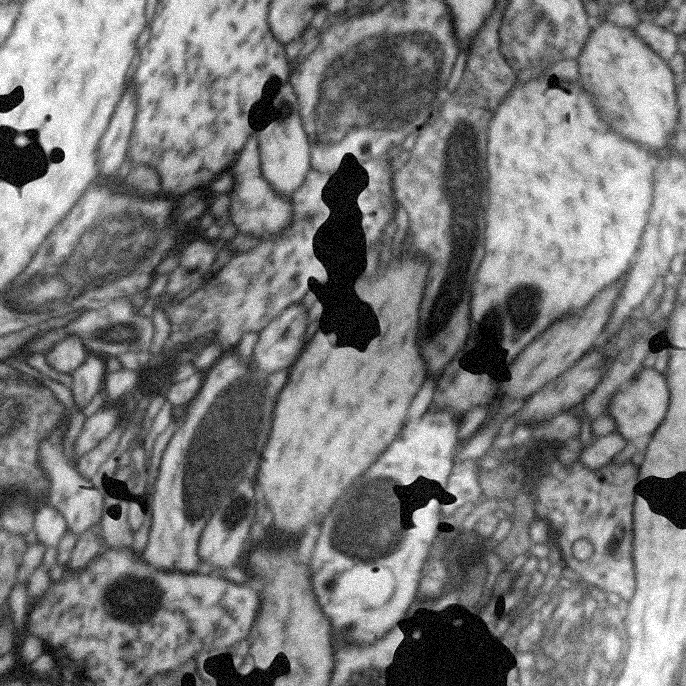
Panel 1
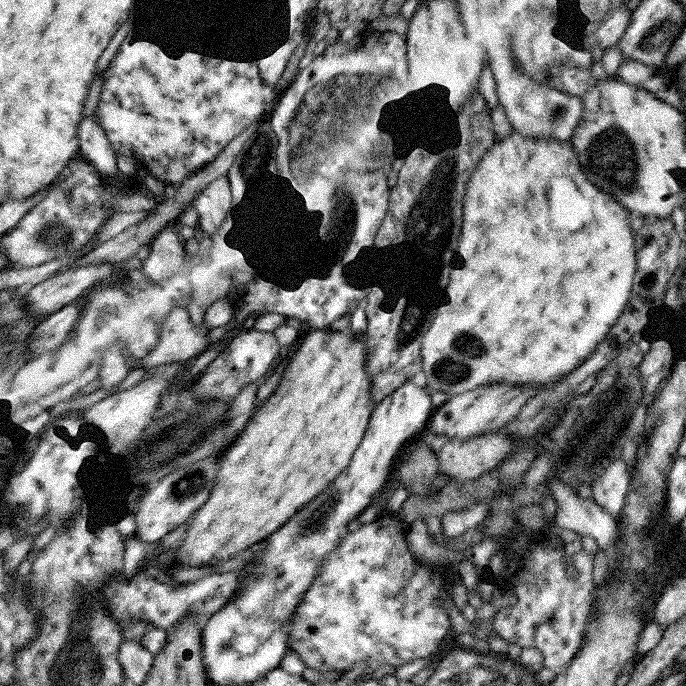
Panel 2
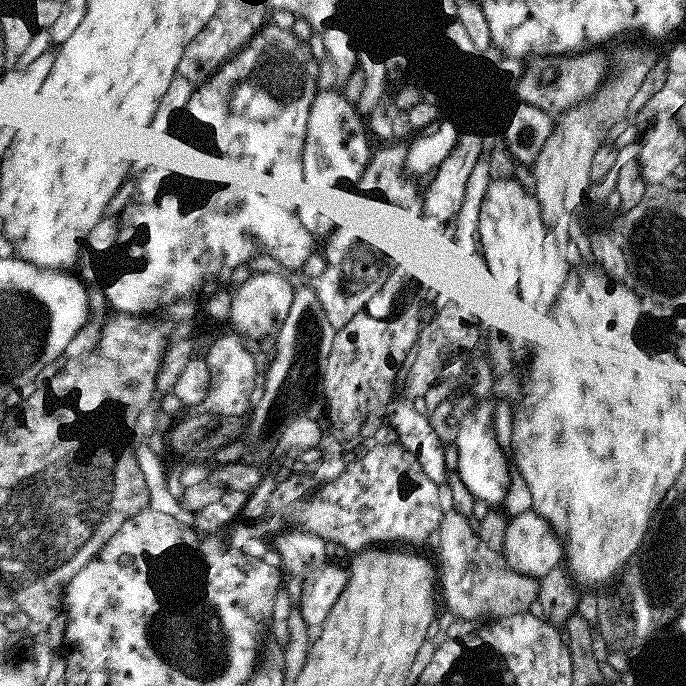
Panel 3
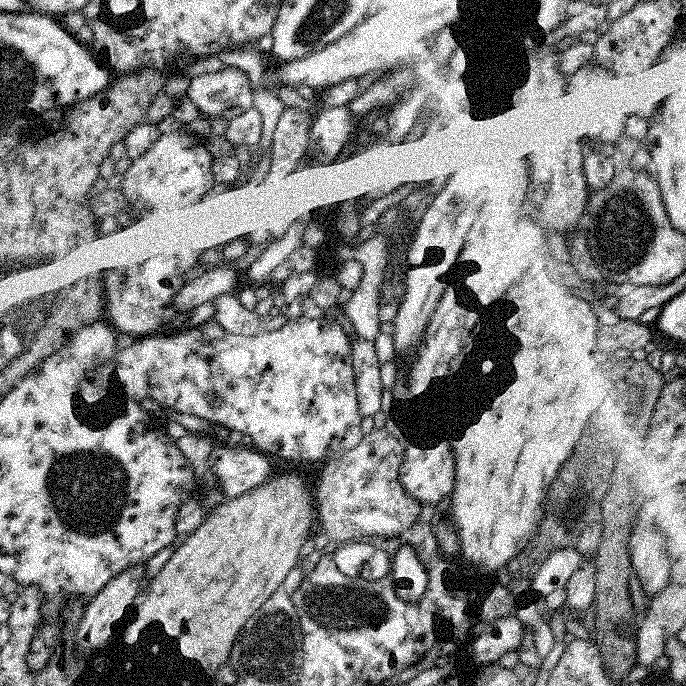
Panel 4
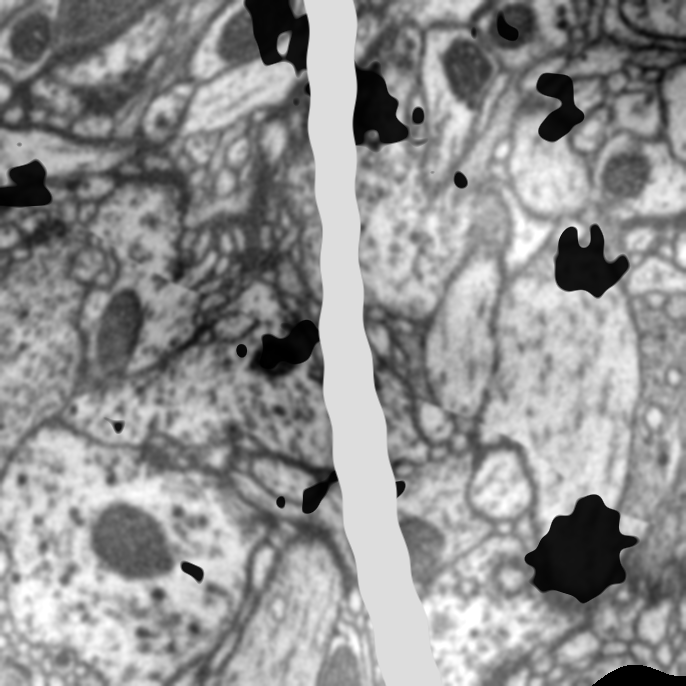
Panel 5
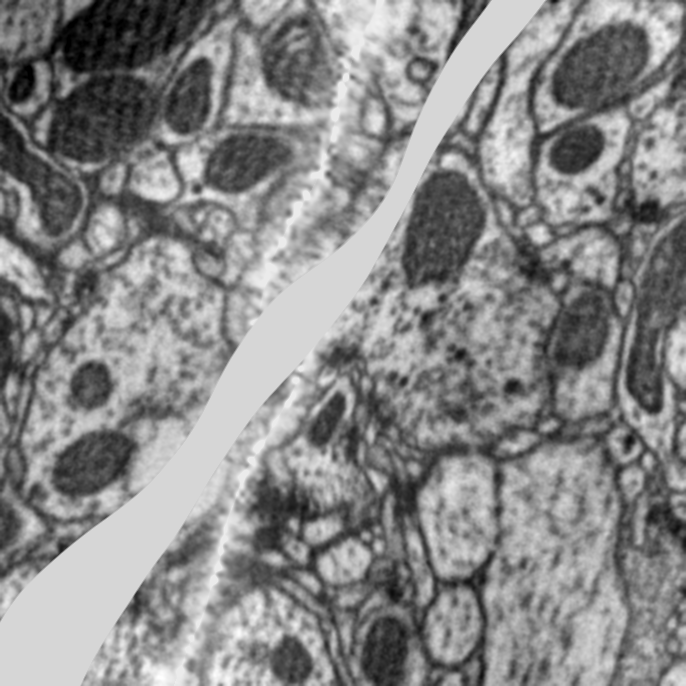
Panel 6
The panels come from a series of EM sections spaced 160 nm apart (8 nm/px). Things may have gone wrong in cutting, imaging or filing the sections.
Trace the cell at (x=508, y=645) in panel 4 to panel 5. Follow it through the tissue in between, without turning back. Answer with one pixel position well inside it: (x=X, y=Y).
(x=652, y=627)

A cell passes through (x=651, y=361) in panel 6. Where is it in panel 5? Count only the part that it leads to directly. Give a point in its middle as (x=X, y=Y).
(x=642, y=114)

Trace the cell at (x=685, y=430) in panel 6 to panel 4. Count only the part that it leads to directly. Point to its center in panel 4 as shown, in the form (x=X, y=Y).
(x=679, y=312)

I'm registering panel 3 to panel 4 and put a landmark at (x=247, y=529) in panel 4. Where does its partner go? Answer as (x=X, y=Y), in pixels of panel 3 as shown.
(x=361, y=645)

